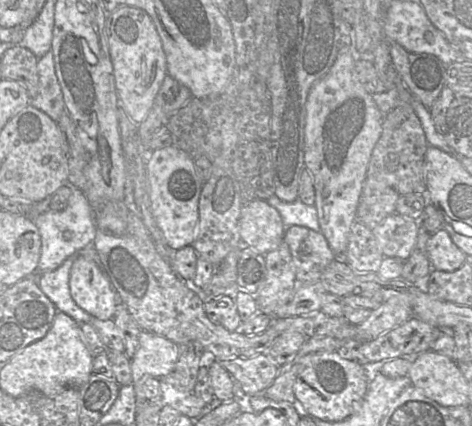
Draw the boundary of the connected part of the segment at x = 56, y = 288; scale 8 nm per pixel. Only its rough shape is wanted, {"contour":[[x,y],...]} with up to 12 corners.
{"contour":[[93,244],[67,258],[57,269],[37,272],[40,290],[78,324],[93,316],[70,295],[73,262],[84,257],[101,268]]}

